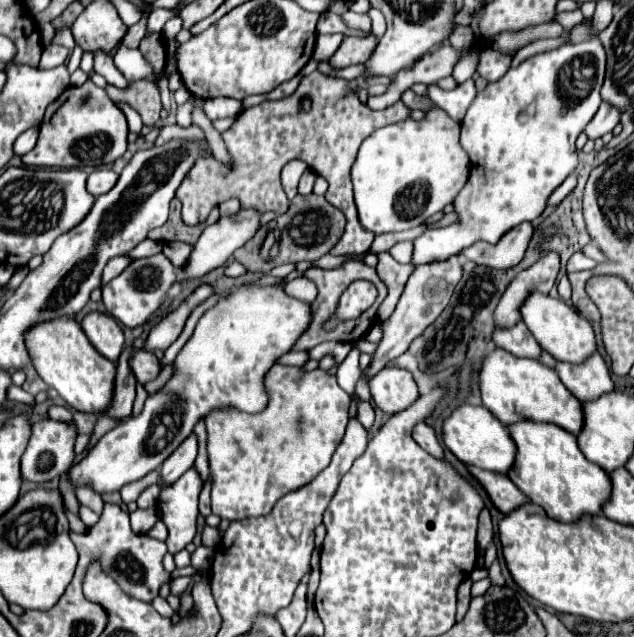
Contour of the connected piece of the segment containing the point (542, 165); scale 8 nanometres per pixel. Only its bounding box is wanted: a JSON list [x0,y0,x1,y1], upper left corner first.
[414,42,606,266]

